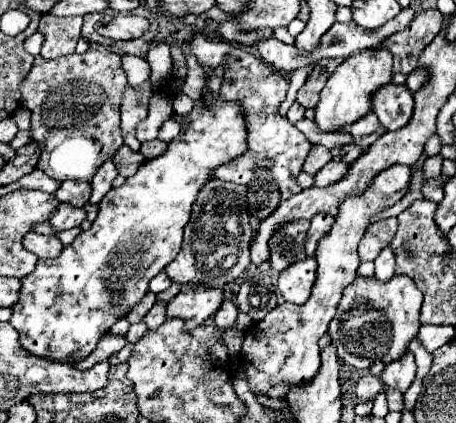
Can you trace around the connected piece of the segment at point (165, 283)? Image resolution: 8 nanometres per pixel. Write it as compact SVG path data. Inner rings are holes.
M161 272L157 278L153 278L153 280L151 280L151 286L149 286L149 290L151 290L153 294L159 294L159 292L167 290L169 286L171 286L171 280L169 280L169 276L165 276L165 274Z

